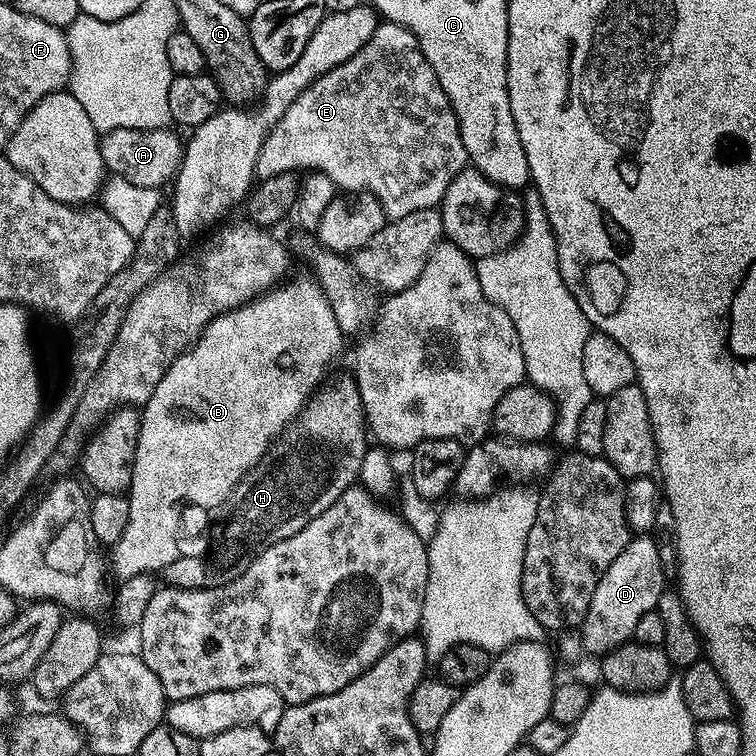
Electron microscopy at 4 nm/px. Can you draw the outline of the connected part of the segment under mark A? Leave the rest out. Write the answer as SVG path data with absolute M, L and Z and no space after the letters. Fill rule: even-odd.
M171 127L147 128L146 130L134 130L133 128L119 128L113 132L105 132L100 137L100 149L104 159L105 169L113 177L132 183L134 186L163 189L164 184L171 185L175 181L176 173L183 162L185 141L178 133L172 132Z

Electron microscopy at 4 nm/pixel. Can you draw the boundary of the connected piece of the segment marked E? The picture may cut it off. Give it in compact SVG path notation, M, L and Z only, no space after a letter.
M380 22L374 30L373 37L349 61L342 62L336 69L322 74L308 89L299 94L298 98L294 99L290 108L286 110L286 114L283 114L281 120L274 126L262 144L261 153L257 158L255 175L267 178L281 176L284 172L296 174L301 170L315 170L329 176L335 182L337 189L343 190L345 193L373 196L382 206L385 217L388 220L397 220L406 218L406 214L414 214L414 210L437 207L443 201L450 182L454 182L458 173L469 167L469 164L466 146L460 133L460 122L452 109L450 98L446 98L446 90L442 90L442 82L438 82L438 74L434 74L430 62L426 62L426 54L422 54L416 41L416 35L401 24Z

